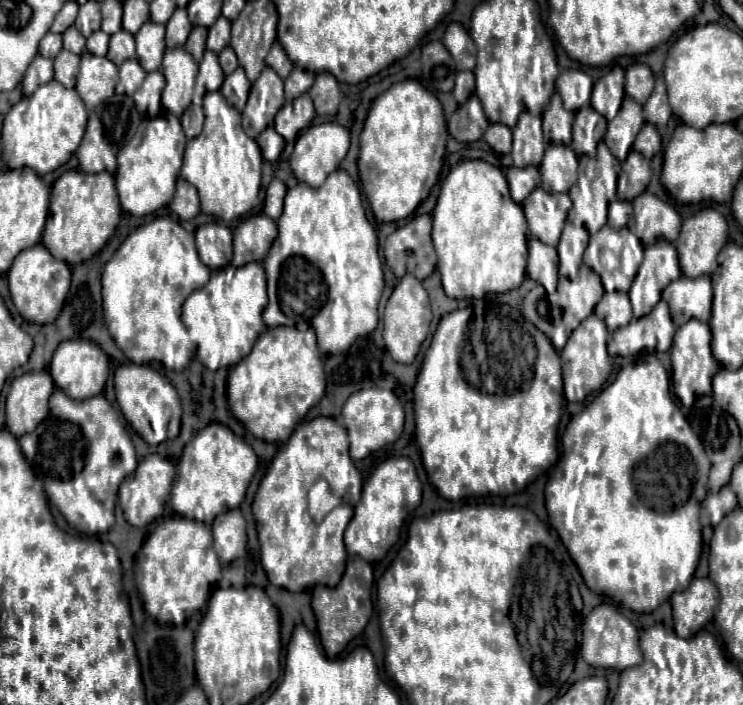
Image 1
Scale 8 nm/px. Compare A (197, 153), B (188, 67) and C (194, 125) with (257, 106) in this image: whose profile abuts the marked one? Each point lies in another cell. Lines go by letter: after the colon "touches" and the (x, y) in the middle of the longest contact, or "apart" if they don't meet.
A: touches (244, 129)
B: apart
C: apart

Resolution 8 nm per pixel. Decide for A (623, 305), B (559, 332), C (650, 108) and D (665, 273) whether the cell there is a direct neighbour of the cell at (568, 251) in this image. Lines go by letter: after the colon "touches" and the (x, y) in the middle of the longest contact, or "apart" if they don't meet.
A: apart
B: touches (575, 272)
C: apart
D: apart

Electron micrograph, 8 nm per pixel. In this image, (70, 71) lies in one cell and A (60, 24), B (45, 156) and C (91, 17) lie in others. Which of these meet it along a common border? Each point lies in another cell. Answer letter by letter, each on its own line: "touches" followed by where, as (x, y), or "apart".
A: apart
B: touches (63, 84)
C: apart

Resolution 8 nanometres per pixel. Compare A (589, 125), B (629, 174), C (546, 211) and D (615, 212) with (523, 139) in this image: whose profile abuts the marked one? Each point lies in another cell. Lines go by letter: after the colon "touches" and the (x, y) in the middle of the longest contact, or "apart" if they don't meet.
A: apart
B: apart
C: apart
D: apart

